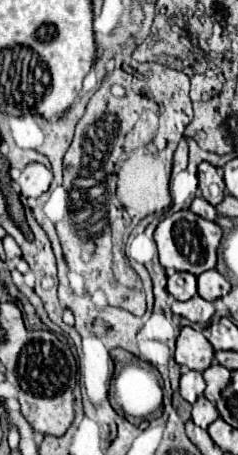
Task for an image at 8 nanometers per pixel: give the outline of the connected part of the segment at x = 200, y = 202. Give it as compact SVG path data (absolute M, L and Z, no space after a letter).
M197 197L197 199L193 199L193 203L191 203L191 211L193 211L195 215L199 215L199 217L205 217L205 219L209 219L209 221L215 221L215 217L217 217L217 213L215 213L215 207L213 207L211 203L207 203L203 197Z

